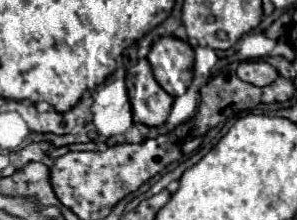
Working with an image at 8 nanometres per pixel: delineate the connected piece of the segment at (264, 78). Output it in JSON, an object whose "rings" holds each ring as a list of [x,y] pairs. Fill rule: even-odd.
{"rings":[[[247,60],[241,62],[237,68],[237,76],[243,82],[249,82],[253,86],[269,86],[279,78],[279,72],[265,60]]]}

